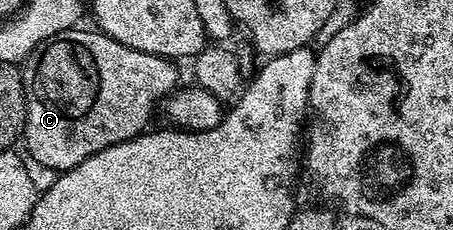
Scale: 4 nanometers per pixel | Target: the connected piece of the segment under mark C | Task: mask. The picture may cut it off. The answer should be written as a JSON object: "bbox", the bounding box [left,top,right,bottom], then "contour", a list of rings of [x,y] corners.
{"bbox":[21,28,179,172],"contour":[[[74,28],[65,30],[61,34],[51,36],[47,40],[43,40],[33,49],[25,58],[21,66],[21,79],[23,80],[23,88],[25,89],[25,128],[23,131],[23,146],[29,149],[28,157],[38,162],[41,166],[46,166],[52,172],[64,172],[75,168],[79,164],[83,164],[83,160],[87,160],[87,156],[91,156],[95,152],[103,152],[103,148],[111,148],[120,142],[126,142],[132,138],[138,138],[140,134],[146,133],[150,129],[149,121],[153,118],[153,110],[158,109],[159,103],[164,99],[165,95],[172,94],[178,89],[179,81],[177,82],[177,66],[176,61],[160,58],[154,54],[147,52],[139,52],[130,46],[119,44],[119,40],[115,40],[111,36],[102,34],[96,28],[90,30],[81,30],[82,28]]]}

